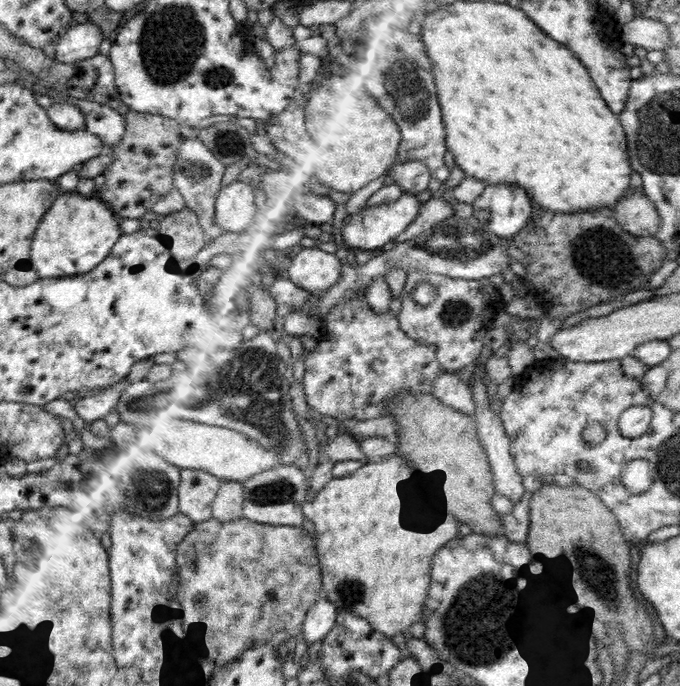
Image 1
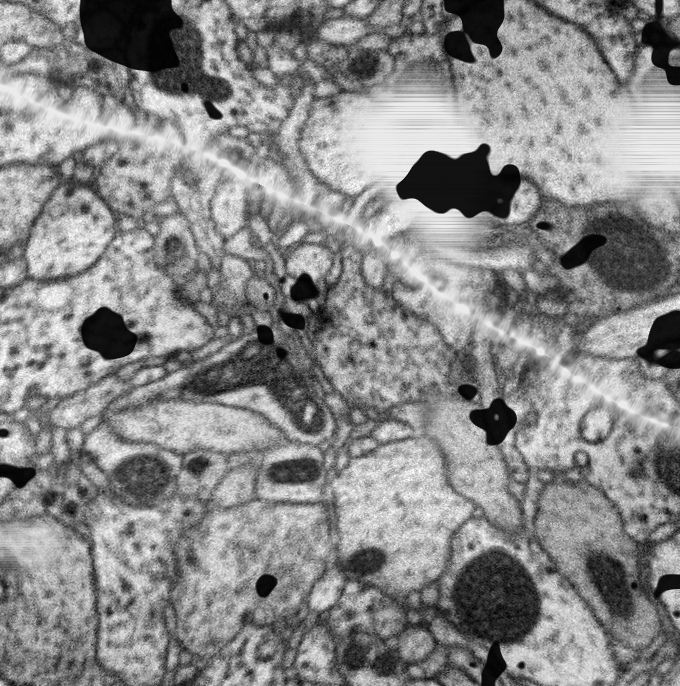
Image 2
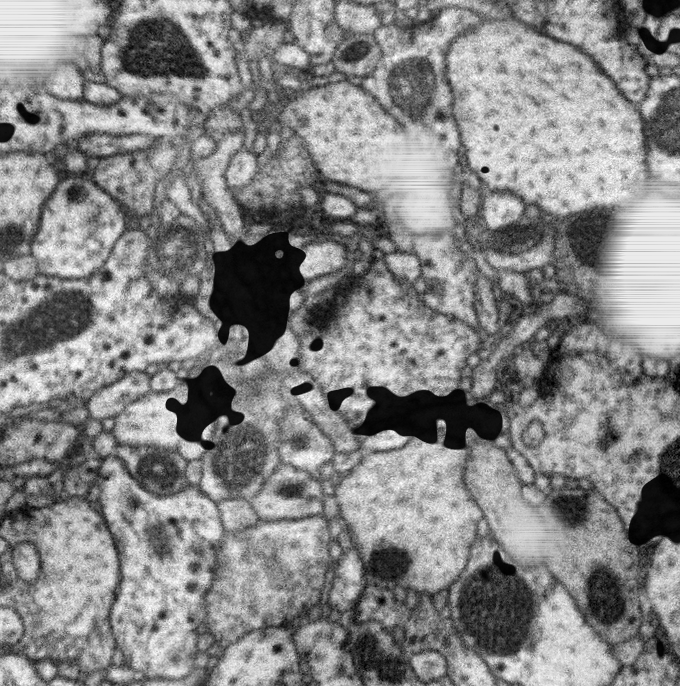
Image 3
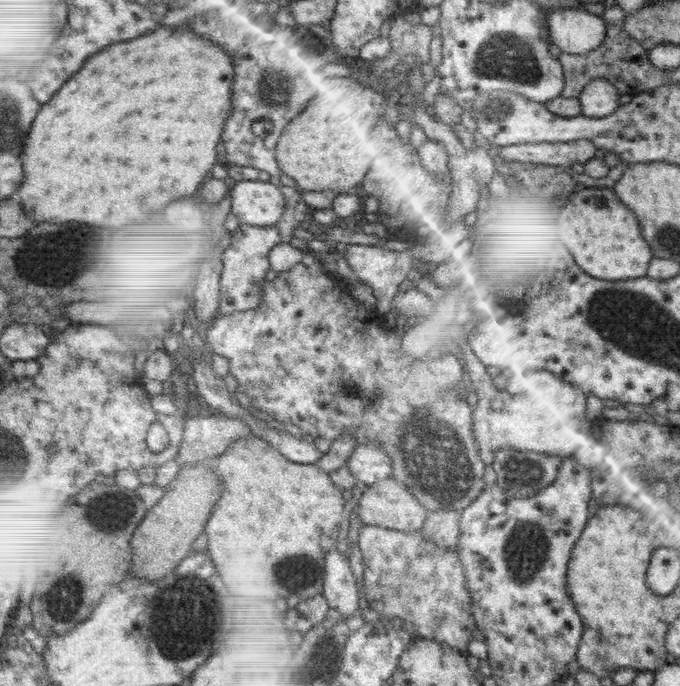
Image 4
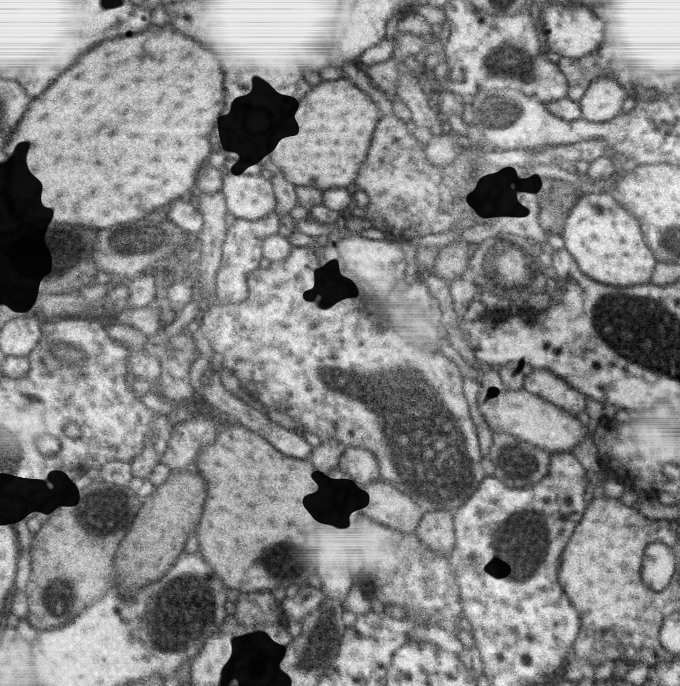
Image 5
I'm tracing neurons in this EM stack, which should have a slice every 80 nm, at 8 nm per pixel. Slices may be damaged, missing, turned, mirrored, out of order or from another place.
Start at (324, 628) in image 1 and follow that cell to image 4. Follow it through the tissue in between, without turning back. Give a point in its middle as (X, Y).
(344, 593)

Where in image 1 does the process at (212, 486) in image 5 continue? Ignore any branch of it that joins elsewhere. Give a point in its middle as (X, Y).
(373, 536)

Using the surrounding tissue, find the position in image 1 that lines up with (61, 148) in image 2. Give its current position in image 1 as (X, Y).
(61, 162)

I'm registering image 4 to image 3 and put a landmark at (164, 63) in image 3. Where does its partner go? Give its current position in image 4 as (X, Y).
(504, 71)

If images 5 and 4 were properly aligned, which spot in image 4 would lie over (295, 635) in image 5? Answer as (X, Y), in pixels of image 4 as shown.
(299, 640)

